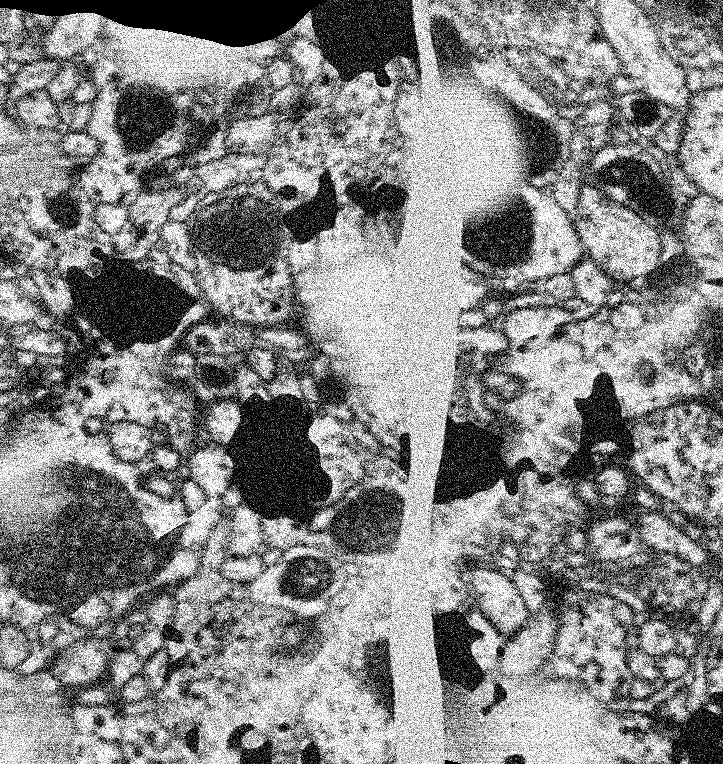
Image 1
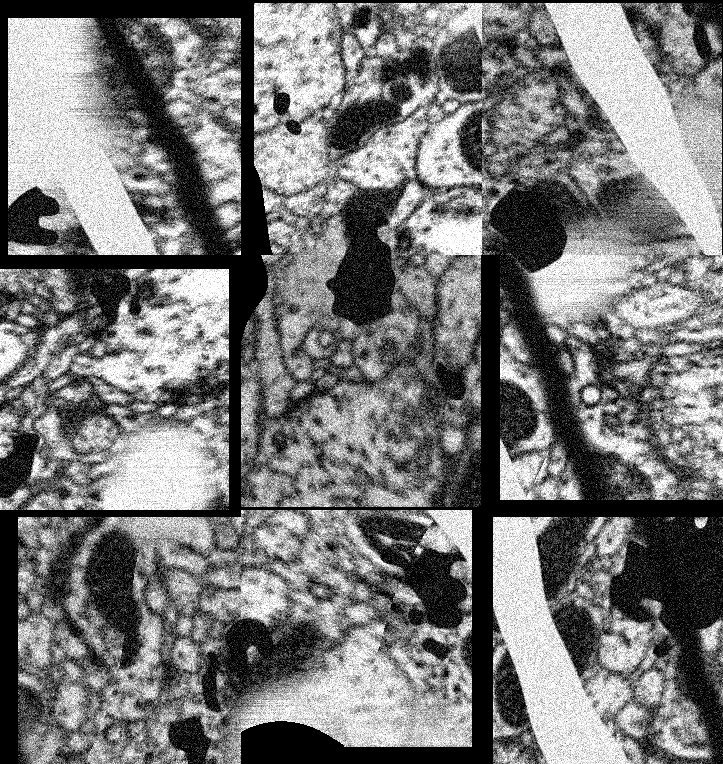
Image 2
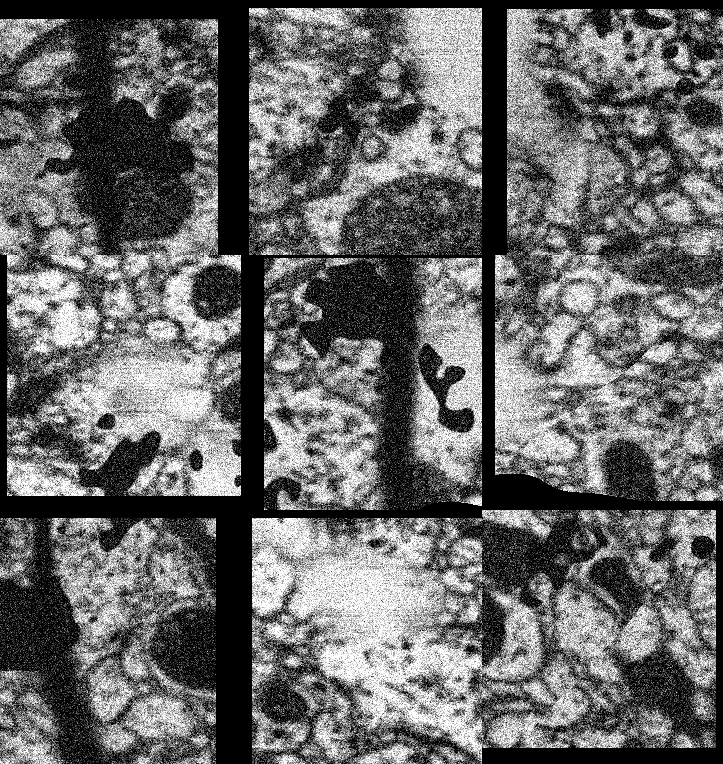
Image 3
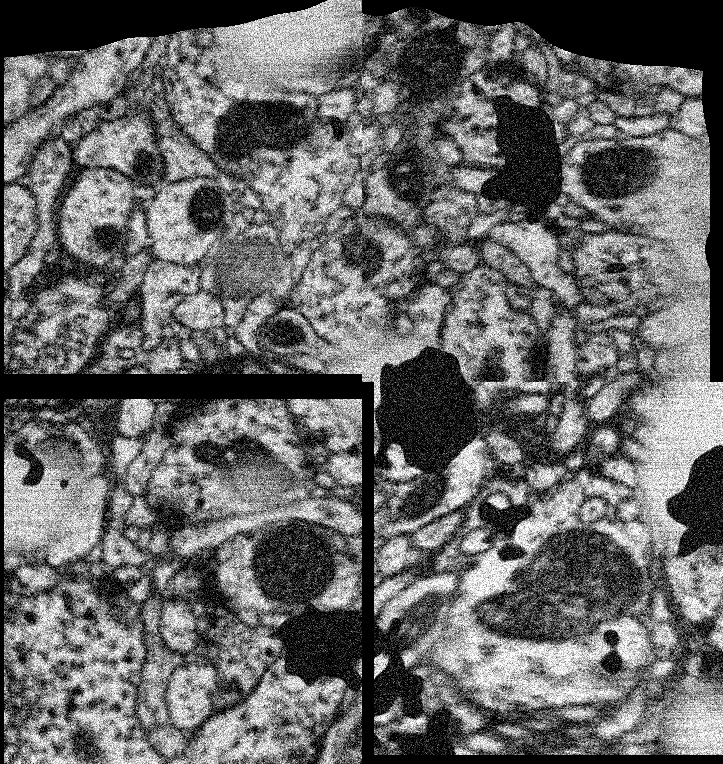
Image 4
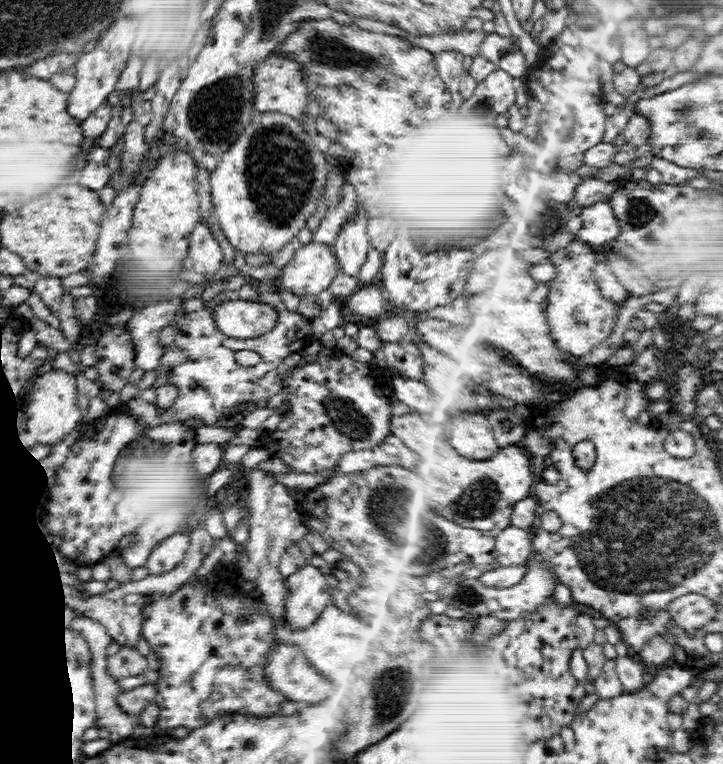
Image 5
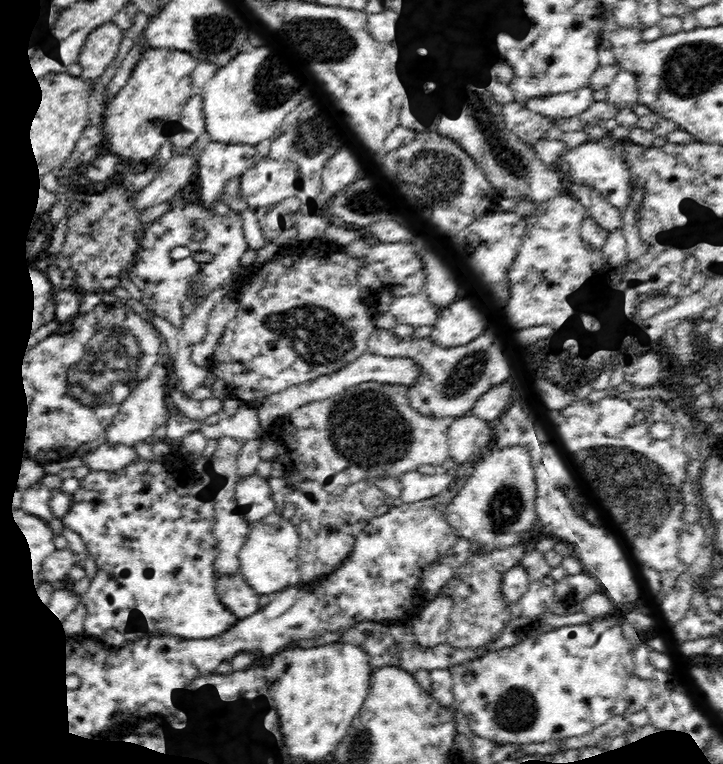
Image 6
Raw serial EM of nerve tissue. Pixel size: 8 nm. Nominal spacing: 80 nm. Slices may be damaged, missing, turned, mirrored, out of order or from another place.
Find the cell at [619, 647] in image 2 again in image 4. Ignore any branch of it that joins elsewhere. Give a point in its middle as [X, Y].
[263, 306]

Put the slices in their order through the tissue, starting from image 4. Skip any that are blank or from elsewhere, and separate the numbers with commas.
4, 6, 5, 3, 1, 2

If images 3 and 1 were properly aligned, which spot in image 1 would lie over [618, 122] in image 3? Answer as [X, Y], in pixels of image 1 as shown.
[568, 446]

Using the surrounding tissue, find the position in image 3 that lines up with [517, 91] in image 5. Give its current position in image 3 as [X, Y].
[25, 544]

